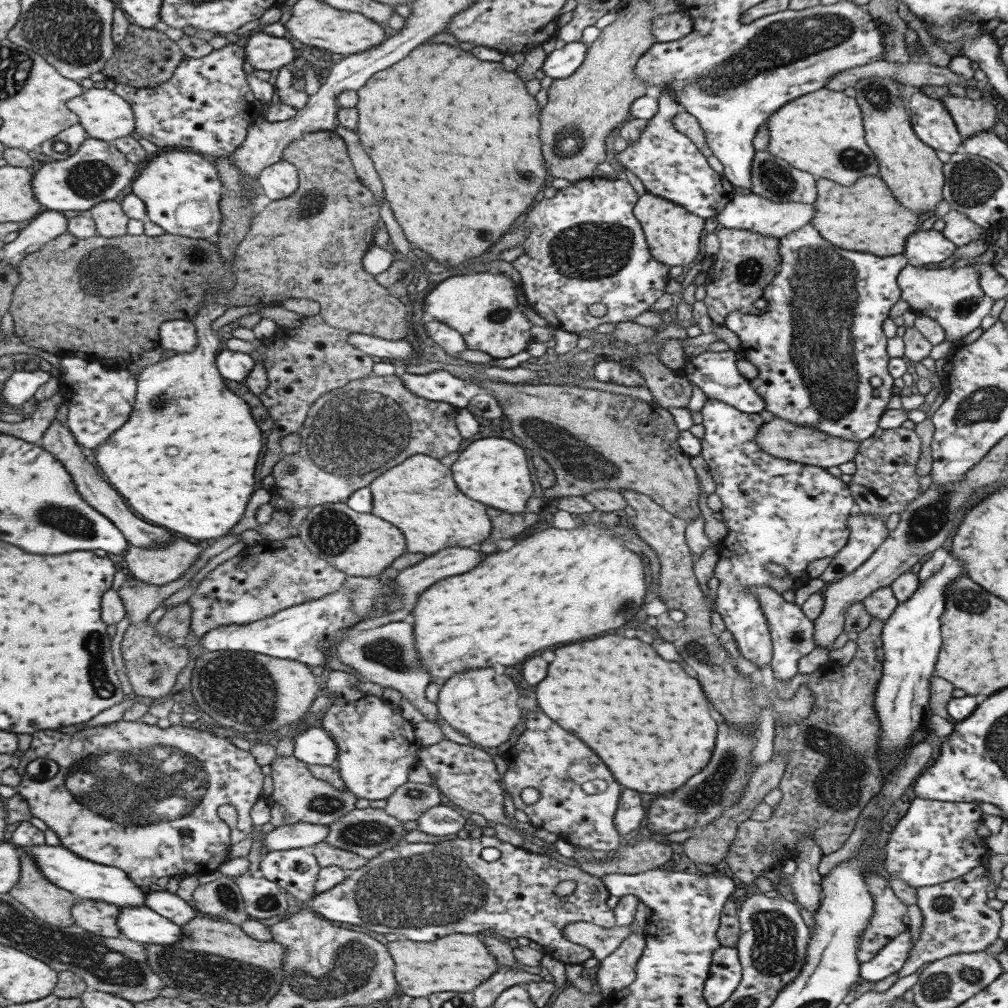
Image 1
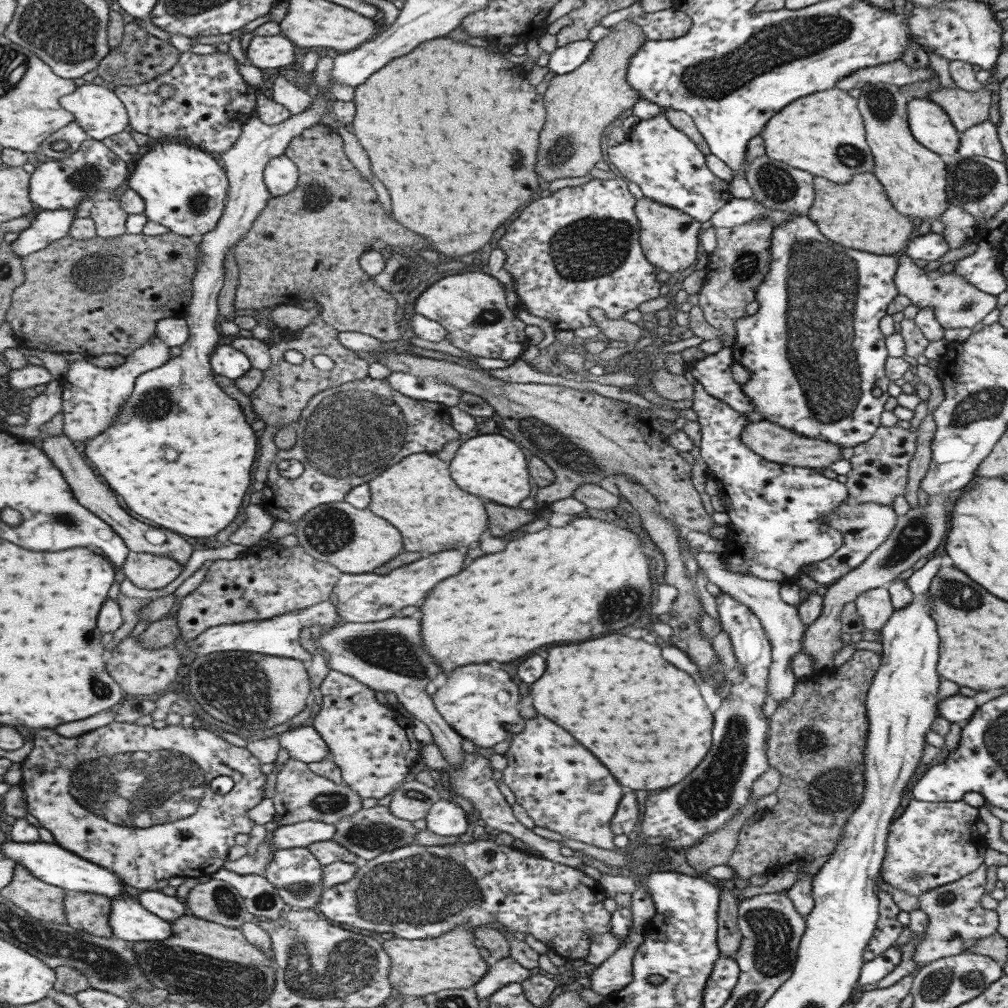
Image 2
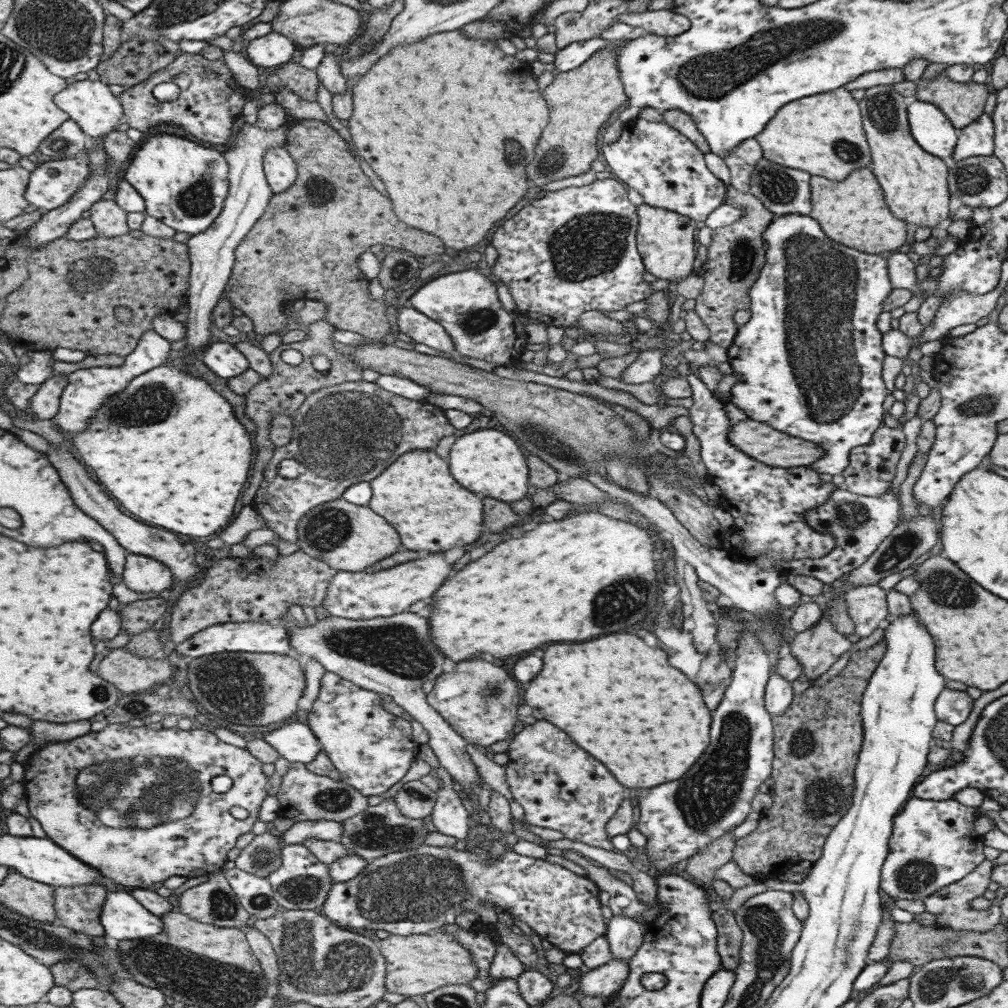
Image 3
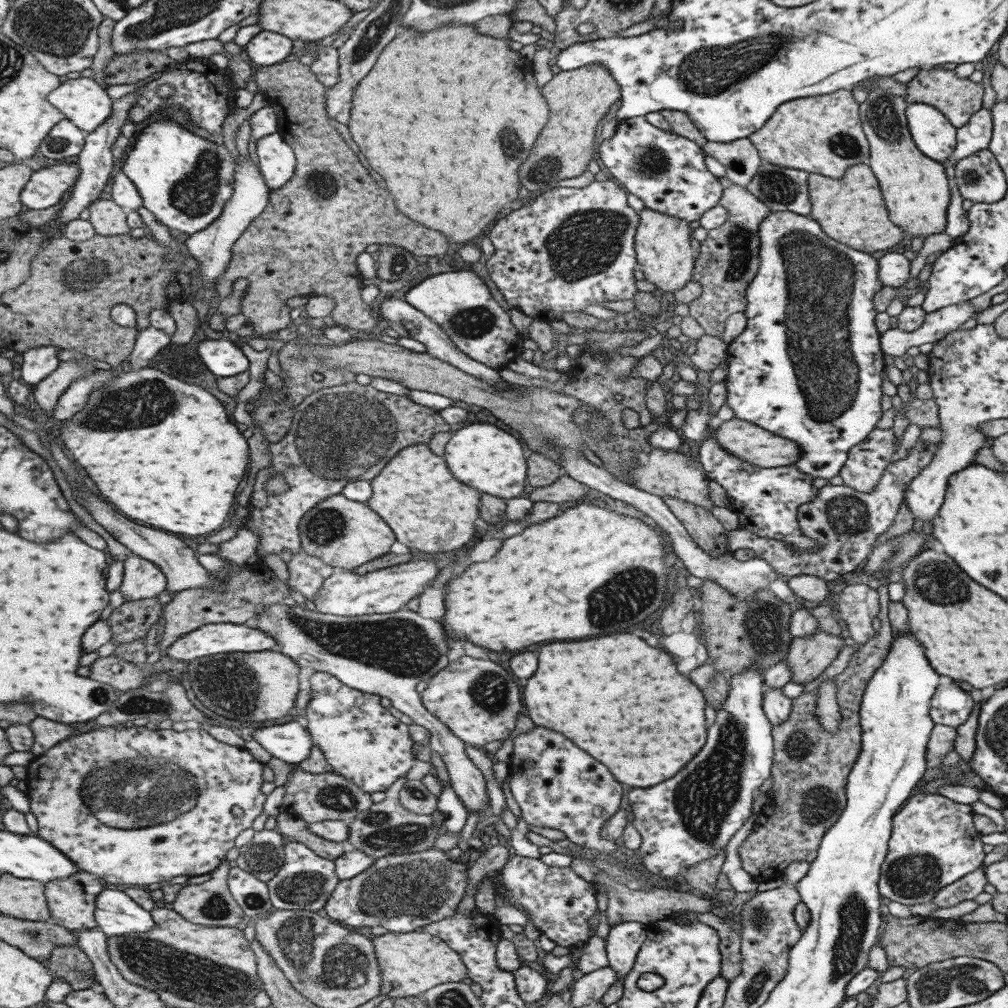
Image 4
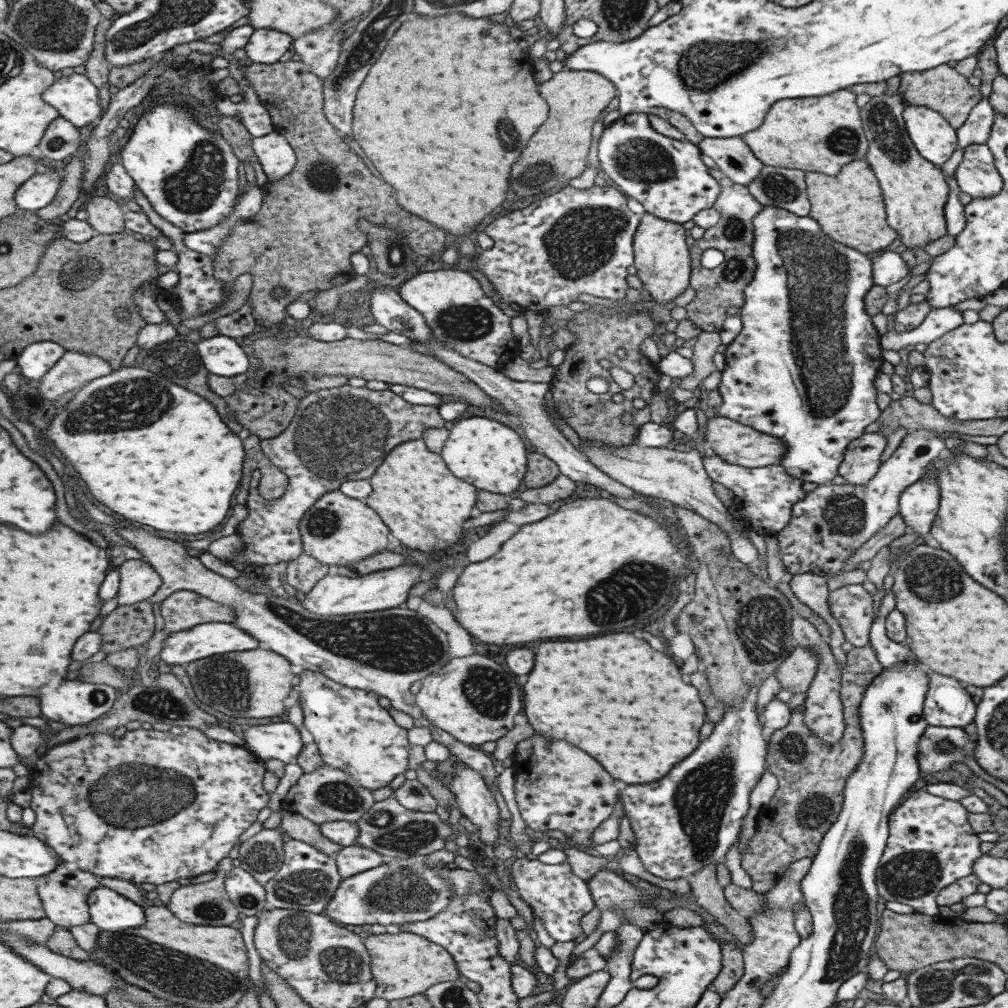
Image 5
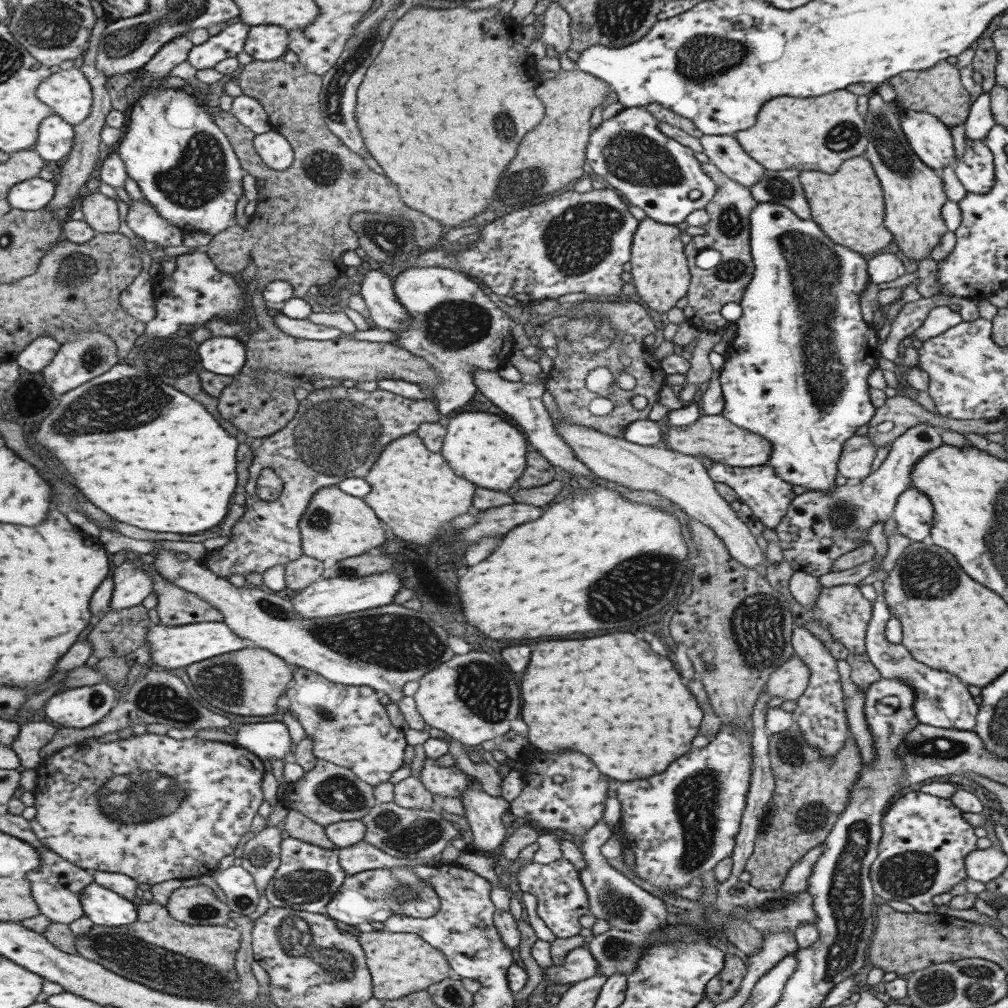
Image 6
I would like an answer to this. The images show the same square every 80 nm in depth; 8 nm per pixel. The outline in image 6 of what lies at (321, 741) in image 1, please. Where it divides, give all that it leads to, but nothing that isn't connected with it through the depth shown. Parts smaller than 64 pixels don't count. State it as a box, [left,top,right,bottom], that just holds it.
[232,722,292,761]

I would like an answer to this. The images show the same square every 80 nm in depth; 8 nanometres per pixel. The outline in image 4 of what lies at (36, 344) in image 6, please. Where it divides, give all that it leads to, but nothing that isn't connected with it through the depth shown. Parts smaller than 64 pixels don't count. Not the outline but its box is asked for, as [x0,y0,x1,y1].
[16,346,59,386]

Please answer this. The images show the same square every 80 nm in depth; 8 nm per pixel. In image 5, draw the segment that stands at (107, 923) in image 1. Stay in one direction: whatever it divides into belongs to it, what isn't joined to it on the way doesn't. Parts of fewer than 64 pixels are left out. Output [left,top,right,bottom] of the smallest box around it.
[37,861,99,929]

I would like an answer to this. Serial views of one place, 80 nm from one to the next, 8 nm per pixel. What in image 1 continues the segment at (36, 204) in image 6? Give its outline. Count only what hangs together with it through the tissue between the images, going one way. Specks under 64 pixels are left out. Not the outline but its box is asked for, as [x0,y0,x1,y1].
[32,137,135,212]

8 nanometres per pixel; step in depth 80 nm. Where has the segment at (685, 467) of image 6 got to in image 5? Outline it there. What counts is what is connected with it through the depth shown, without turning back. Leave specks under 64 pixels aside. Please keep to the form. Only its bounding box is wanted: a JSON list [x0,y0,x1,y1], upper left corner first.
[580,438,759,565]

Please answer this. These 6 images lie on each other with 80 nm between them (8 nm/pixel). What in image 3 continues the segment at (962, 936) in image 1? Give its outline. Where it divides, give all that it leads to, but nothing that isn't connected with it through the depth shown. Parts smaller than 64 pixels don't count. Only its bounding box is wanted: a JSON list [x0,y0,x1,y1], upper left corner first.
[923,859,1000,931]

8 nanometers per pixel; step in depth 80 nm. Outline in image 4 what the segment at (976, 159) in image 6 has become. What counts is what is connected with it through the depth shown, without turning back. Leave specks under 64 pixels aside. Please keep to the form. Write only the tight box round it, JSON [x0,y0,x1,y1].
[951,150,1006,203]

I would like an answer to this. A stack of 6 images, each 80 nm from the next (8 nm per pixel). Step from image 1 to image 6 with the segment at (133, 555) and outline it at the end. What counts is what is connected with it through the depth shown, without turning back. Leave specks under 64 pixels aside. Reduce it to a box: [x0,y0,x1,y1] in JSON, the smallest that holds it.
[108,558,152,610]

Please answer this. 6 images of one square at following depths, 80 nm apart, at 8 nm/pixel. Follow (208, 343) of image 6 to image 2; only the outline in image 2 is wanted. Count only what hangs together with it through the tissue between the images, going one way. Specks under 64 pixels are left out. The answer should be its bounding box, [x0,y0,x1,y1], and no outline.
[209,346,251,380]

